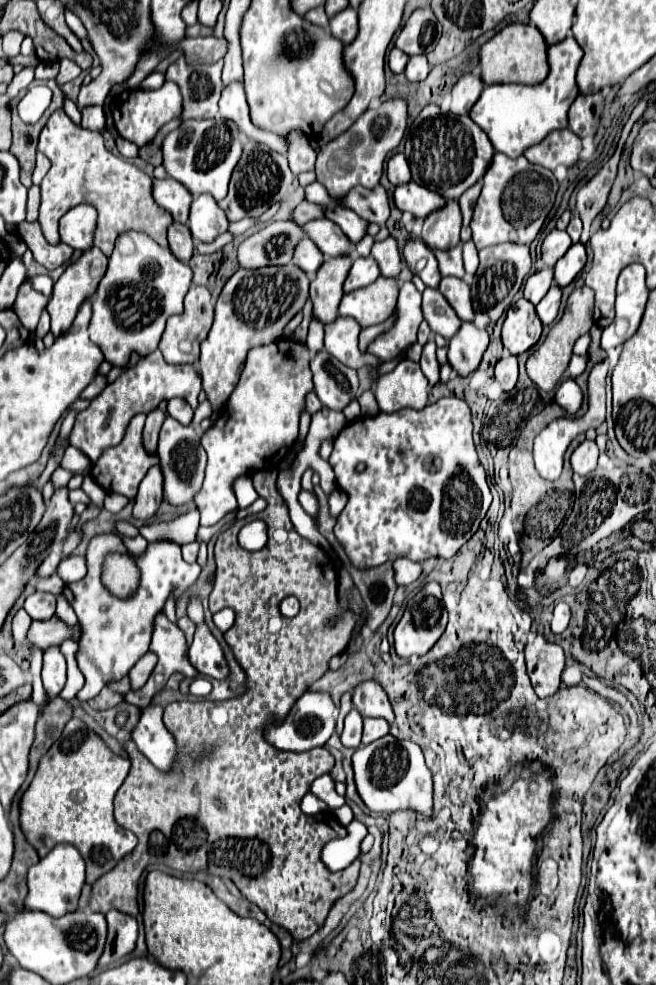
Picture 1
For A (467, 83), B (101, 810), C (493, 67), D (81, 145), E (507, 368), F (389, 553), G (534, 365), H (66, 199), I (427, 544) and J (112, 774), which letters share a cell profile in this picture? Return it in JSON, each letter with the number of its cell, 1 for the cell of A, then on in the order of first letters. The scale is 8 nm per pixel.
{"A":1,"B":2,"C":3,"D":4,"E":5,"F":6,"G":7,"H":4,"I":6,"J":2}

